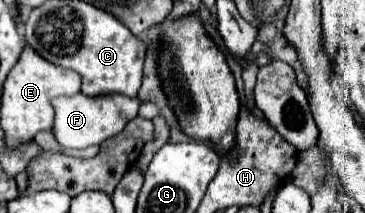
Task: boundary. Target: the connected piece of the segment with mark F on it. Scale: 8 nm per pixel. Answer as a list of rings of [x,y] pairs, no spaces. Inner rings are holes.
[[[80,92],[74,96],[60,96],[54,98],[54,110],[56,110],[56,120],[54,120],[54,136],[62,148],[88,148],[88,146],[98,146],[110,136],[116,136],[122,132],[122,128],[128,124],[128,120],[138,116],[140,100],[134,98],[130,100],[128,96],[102,96],[102,100],[90,100],[90,96],[82,96]]]

